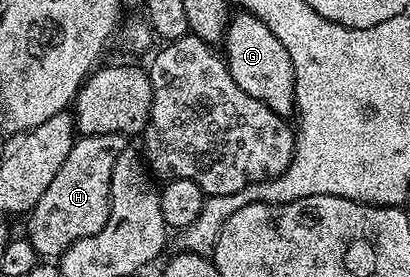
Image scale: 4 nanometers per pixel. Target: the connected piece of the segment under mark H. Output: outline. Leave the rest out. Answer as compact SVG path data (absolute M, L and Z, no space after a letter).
M120 132L112 134L79 135L64 166L52 178L48 190L40 197L40 202L28 213L25 235L38 251L39 257L58 258L74 242L96 234L109 220L110 191L112 190L112 166L116 158L128 146L127 137Z

